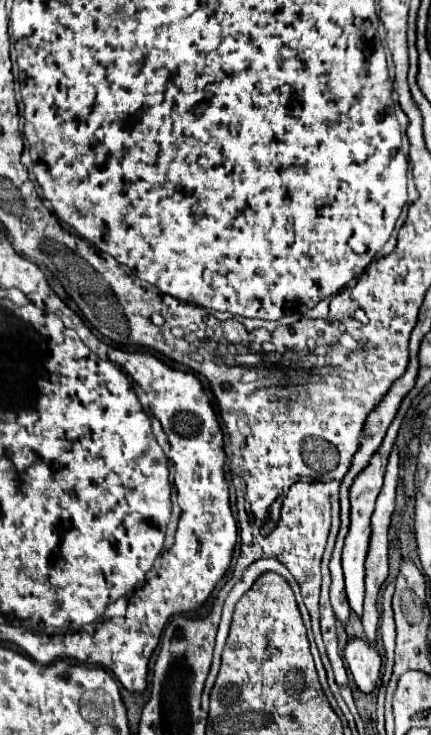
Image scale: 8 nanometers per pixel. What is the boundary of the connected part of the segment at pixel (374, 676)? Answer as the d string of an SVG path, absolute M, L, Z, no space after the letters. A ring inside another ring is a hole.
M348 638L344 658L362 692L372 692L380 678L380 654L362 638Z

